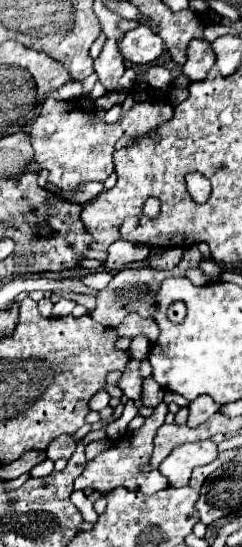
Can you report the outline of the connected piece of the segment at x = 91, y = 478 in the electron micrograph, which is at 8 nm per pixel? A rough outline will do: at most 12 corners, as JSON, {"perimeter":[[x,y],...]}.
{"perimeter":[[167,405],[85,465],[75,489],[115,487],[153,495],[169,483],[143,473]]}

